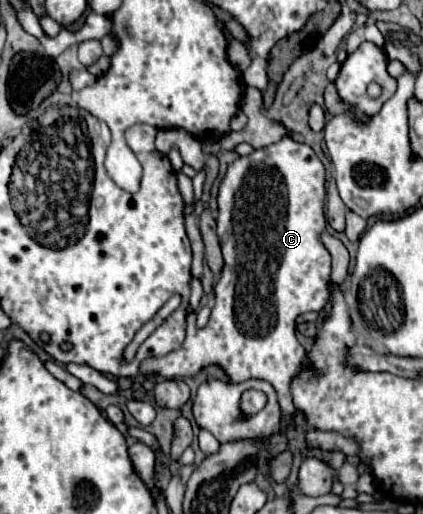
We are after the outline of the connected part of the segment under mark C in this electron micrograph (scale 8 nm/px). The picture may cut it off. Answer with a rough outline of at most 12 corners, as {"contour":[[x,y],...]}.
{"contour":[[291,136],[219,186],[205,330],[141,362],[269,382],[307,366],[295,318],[331,292],[325,168]]}

